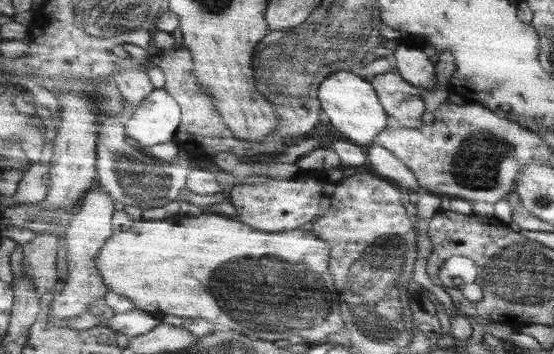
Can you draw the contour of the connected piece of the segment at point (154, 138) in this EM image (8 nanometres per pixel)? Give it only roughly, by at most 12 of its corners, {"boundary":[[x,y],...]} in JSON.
{"boundary":[[165,87],[155,89],[125,119],[145,149],[173,141],[183,107]]}

